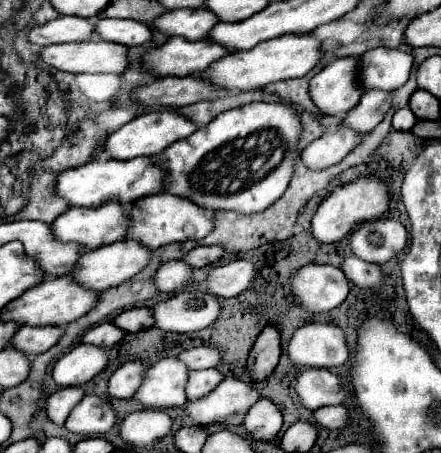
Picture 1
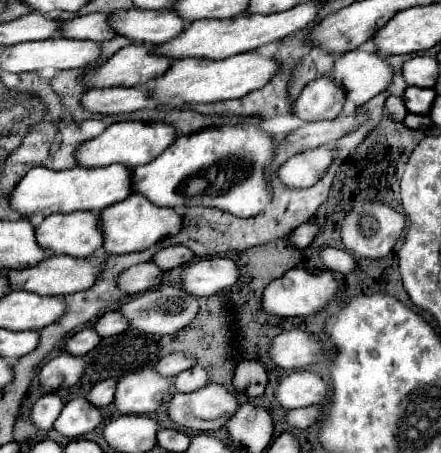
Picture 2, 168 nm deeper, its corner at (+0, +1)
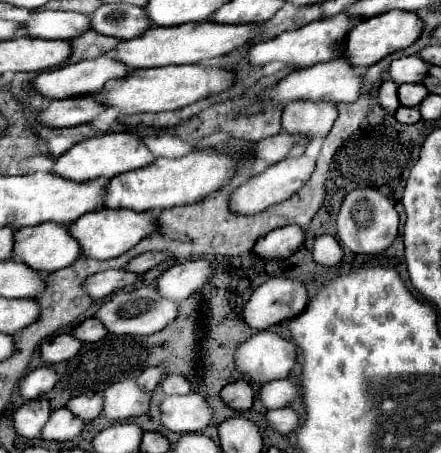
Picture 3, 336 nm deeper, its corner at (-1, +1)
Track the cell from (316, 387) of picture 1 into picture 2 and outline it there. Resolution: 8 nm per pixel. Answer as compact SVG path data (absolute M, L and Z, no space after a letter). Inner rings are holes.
M307 370L289 374L277 388L277 400L283 408L295 410L313 404L323 404L329 394L329 386L321 376Z

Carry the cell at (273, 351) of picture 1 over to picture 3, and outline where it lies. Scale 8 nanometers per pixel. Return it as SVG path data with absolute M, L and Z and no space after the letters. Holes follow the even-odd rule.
M238 380L238 382L224 386L222 392L220 392L220 398L228 408L242 412L242 410L248 410L252 406L254 392L252 392L252 388L246 380Z

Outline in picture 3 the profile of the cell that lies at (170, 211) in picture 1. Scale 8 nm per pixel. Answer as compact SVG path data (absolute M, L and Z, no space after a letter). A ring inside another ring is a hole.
M100 208L94 212L86 212L78 222L72 222L68 230L78 240L80 250L86 258L108 260L128 252L132 246L136 246L136 242L140 242L140 238L152 234L152 212Z

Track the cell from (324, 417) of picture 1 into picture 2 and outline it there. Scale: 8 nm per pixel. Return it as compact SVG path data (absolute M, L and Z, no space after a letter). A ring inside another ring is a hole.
M307 406L307 408L287 412L287 420L295 428L309 428L319 420L319 416L321 416L321 406Z

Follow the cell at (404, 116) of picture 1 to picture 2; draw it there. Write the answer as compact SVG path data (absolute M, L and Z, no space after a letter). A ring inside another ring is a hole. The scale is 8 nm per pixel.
M395 96L387 98L385 108L387 108L387 112L389 112L389 118L395 120L395 122L403 122L405 116L407 116L407 108L405 108L403 98L395 98Z

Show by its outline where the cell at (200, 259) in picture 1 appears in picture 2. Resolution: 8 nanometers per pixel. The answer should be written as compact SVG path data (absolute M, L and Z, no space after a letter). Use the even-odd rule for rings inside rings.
M169 246L159 250L159 254L155 254L155 258L151 262L159 264L161 270L171 270L183 264L189 264L195 258L195 254L187 248L187 246Z

